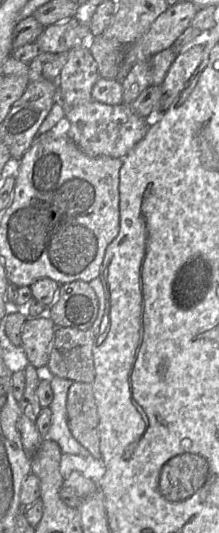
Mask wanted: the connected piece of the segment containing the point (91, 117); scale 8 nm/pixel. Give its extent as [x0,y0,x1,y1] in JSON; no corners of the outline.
[58,47,149,159]

